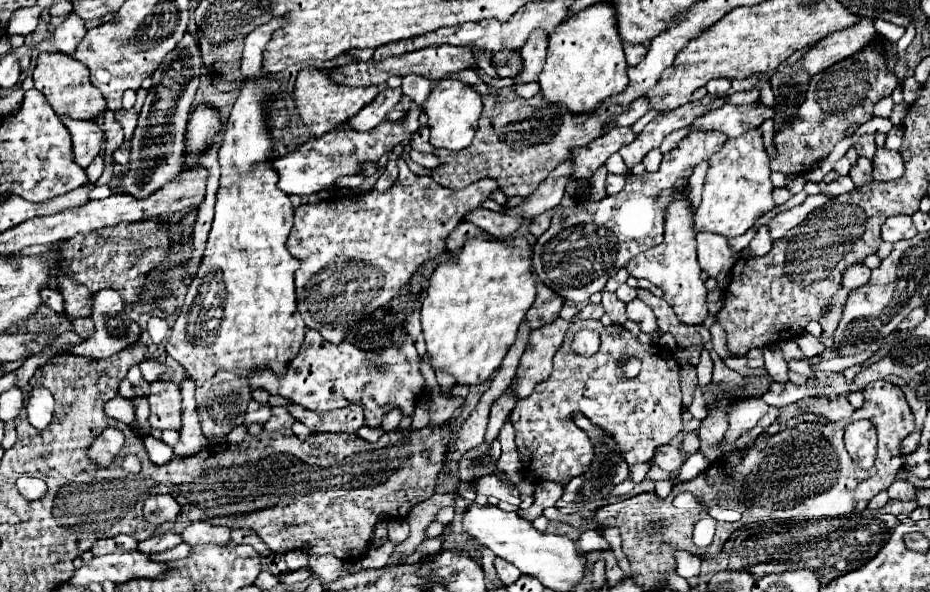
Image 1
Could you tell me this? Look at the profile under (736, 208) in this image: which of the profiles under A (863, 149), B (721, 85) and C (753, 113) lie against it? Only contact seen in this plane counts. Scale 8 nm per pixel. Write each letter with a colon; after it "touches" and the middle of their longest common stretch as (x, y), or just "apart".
A: apart
B: apart
C: touches (744, 132)

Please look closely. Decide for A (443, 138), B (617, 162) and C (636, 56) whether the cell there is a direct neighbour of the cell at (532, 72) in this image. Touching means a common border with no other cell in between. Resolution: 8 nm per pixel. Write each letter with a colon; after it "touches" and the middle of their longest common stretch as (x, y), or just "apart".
A: apart
B: apart
C: apart

